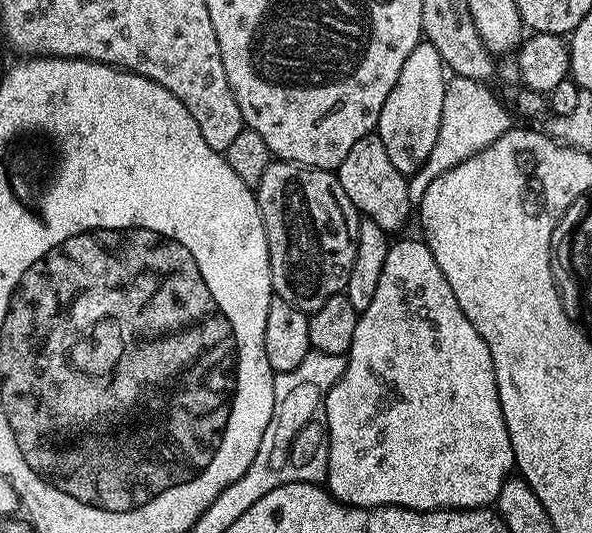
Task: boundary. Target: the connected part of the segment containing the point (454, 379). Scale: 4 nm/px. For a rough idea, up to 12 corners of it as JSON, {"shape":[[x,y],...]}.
{"shape":[[394,239],[325,396],[333,500],[485,510],[491,350]]}

